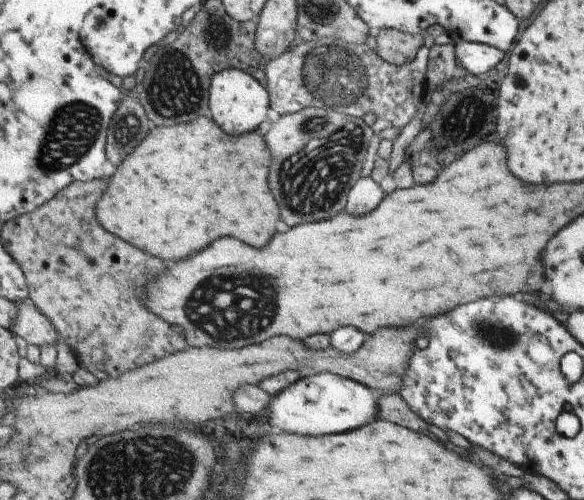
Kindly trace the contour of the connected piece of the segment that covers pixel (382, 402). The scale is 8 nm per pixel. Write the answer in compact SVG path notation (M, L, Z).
M382 394L376 401L378 413L377 420L387 422L396 422L398 425L404 426L406 429L411 429L415 432L432 433L436 439L440 439L440 443L446 441L445 433L437 427L426 423L414 413L406 402L396 394Z

